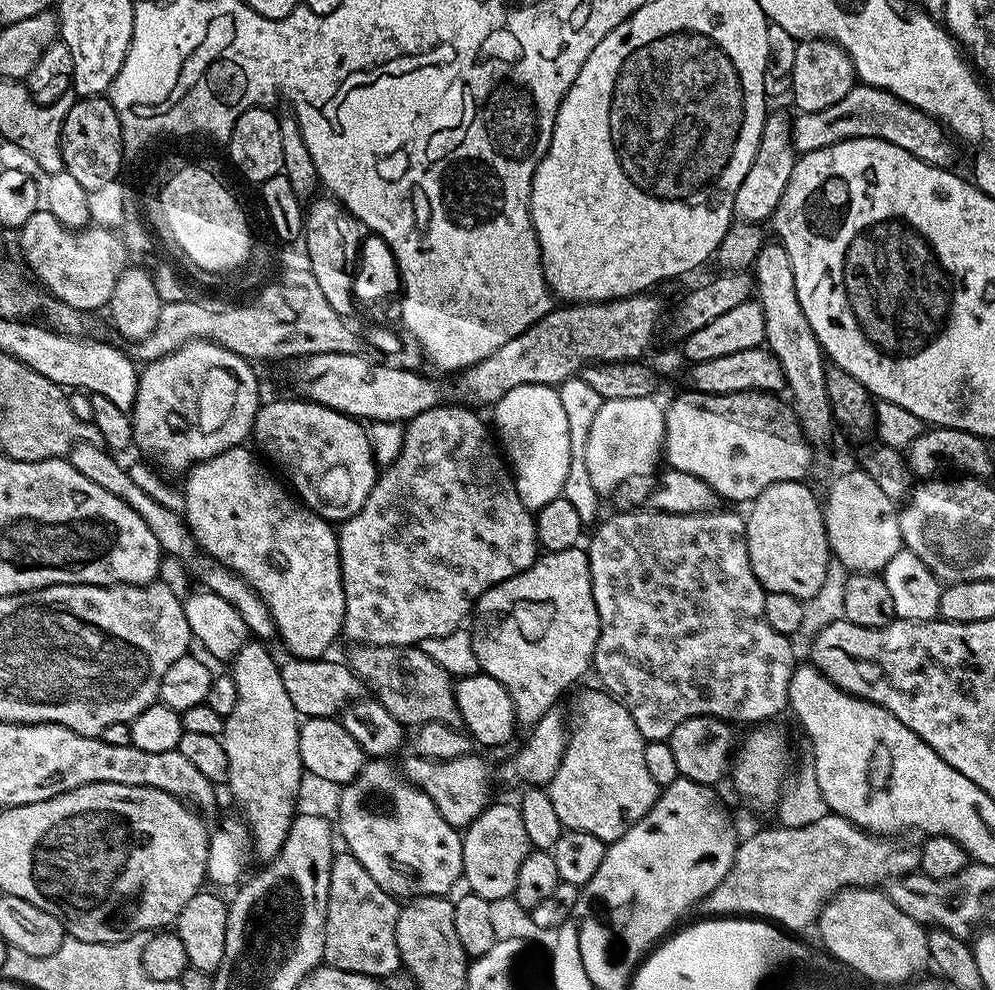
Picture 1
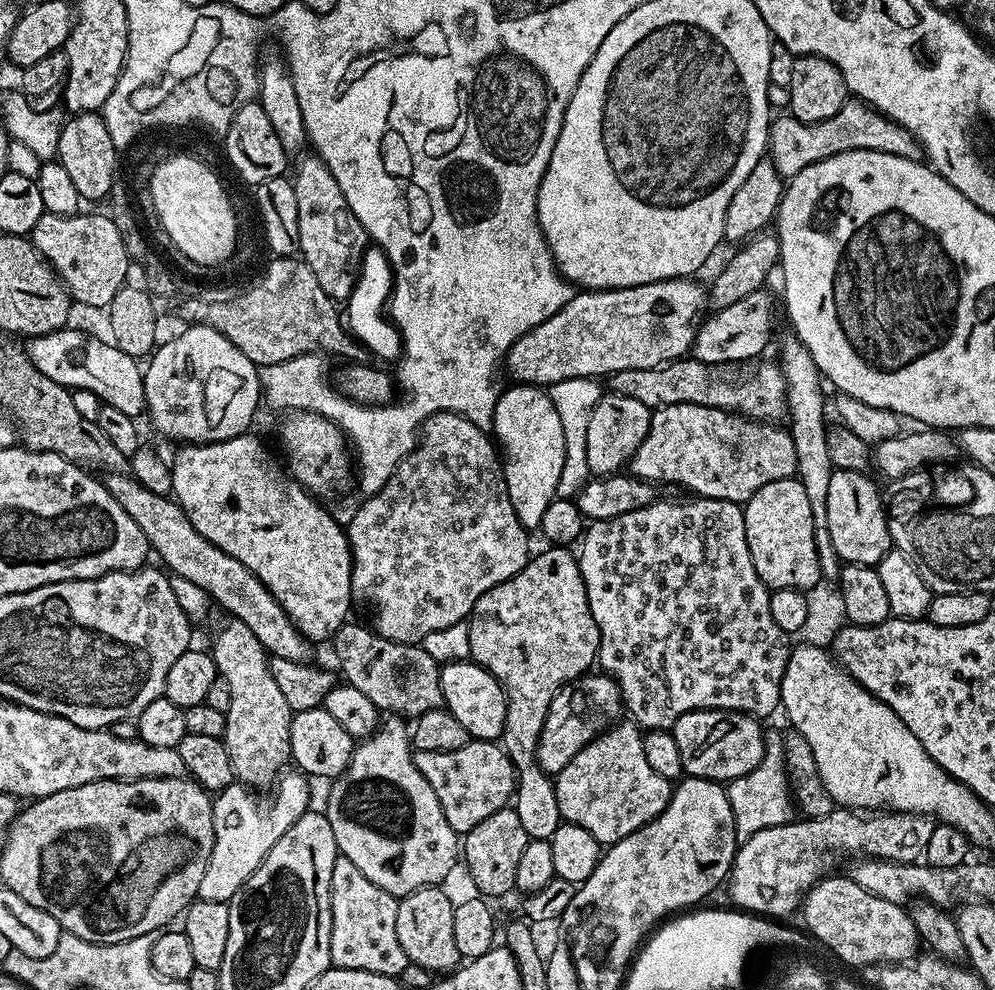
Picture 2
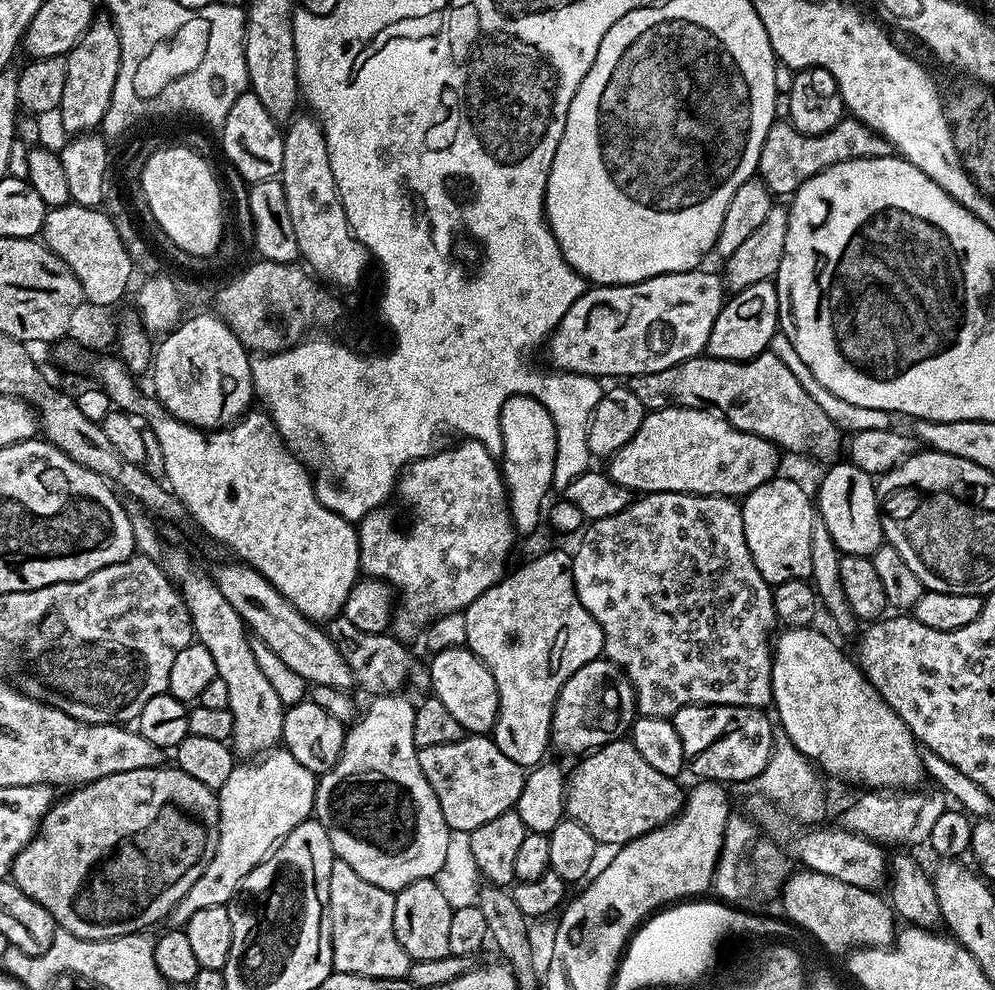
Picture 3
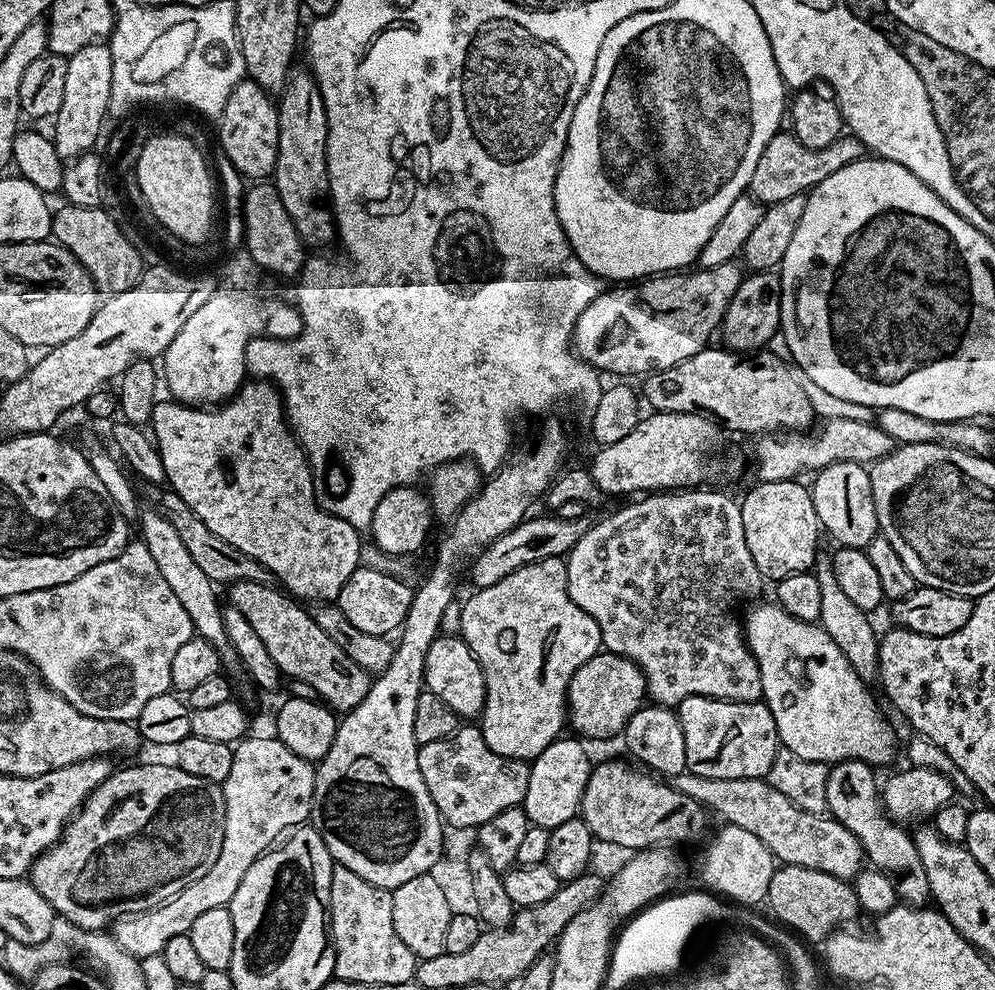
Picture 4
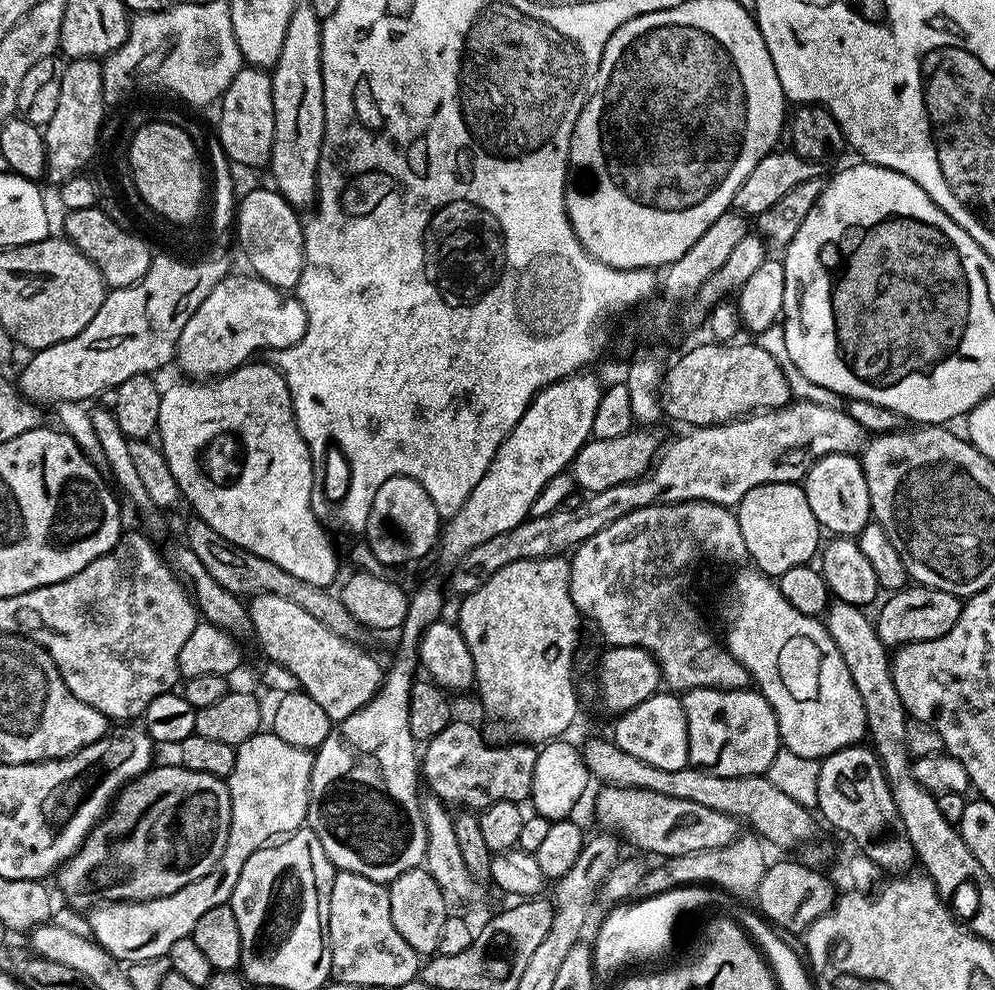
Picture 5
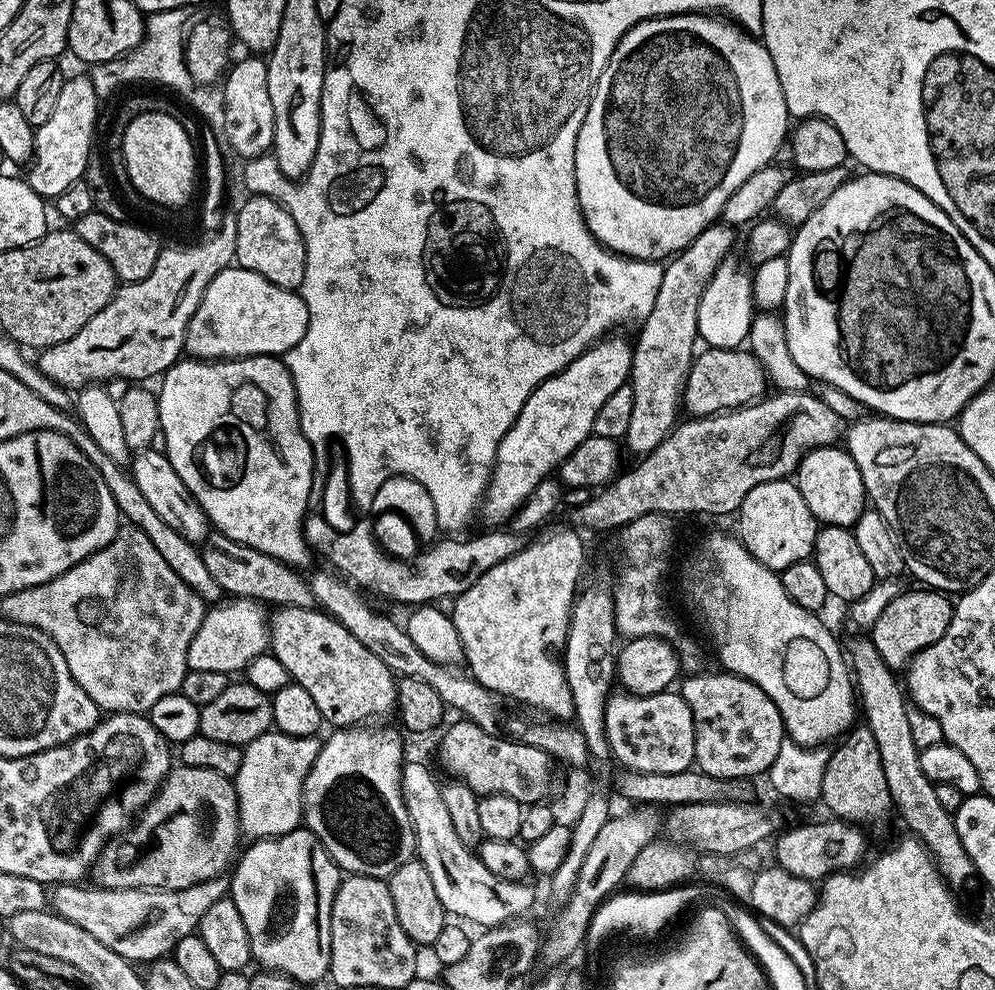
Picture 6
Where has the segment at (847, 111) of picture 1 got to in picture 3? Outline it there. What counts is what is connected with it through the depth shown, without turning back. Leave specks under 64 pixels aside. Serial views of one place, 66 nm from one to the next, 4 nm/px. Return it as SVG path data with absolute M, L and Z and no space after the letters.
M780 118L770 126L766 142L762 142L758 178L771 190L773 197L788 198L798 190L798 186L802 186L802 182L806 182L806 178L814 178L814 174L838 162L891 156L893 152L892 143L886 137L879 136L873 128L855 118L840 120L838 126L817 136L802 134L802 130L795 128L787 119Z

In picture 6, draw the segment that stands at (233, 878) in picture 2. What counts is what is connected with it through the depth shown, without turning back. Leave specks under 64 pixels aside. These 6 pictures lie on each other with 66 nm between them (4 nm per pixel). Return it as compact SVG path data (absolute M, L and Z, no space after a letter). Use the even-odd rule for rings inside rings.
M269 730L243 745L242 766L234 778L240 830L249 841L271 840L301 827L304 815L304 783L314 758L318 758L321 741L316 736L291 736ZM219 876L173 892L154 888L84 887L83 883L55 885L50 892L51 911L66 918L66 922L74 922L74 926L82 926L98 942L110 946L114 954L122 954L122 958L133 962L167 957L182 938L199 929L202 914L230 892L229 881Z

